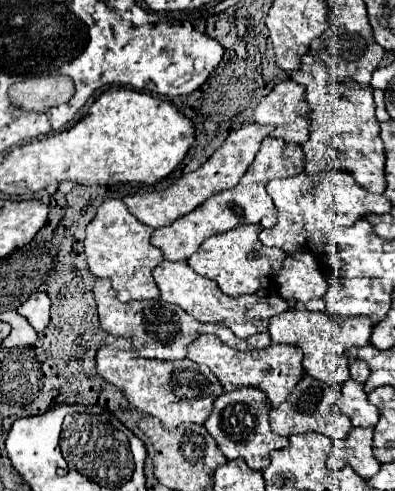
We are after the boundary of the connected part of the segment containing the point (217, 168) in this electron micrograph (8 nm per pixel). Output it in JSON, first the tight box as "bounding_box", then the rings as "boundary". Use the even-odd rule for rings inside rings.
{"bounding_box":[123,124,271,228],"boundary":[[[247,124],[235,132],[231,132],[223,146],[219,150],[215,150],[211,154],[211,158],[195,172],[189,172],[185,176],[181,176],[175,184],[171,184],[169,188],[161,190],[161,192],[145,192],[145,194],[131,194],[125,196],[123,202],[129,206],[129,210],[137,216],[139,222],[151,226],[151,228],[161,228],[161,226],[169,226],[173,224],[177,218],[185,216],[187,212],[195,210],[197,206],[201,206],[207,198],[211,198],[213,194],[221,192],[221,190],[229,190],[233,188],[241,176],[247,172],[249,164],[253,162],[255,154],[259,152],[259,146],[263,142],[263,138],[267,138],[271,134],[271,126],[261,126],[261,124]]]}

